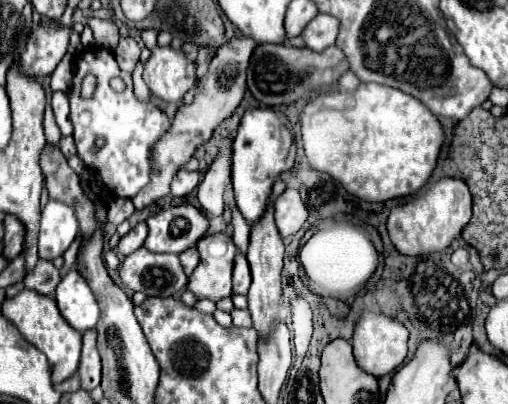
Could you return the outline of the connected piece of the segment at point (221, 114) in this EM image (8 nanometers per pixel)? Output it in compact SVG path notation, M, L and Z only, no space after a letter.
M234 37L234 39L230 39L230 41L226 41L224 45L218 47L216 57L212 59L208 73L198 79L194 101L190 105L182 105L176 111L170 129L152 147L152 151L150 151L150 161L152 161L150 181L132 199L136 209L144 209L146 205L158 201L160 197L166 197L170 193L170 181L178 173L178 169L192 159L194 151L212 137L214 129L224 119L232 117L232 113L236 111L236 107L244 99L246 67L248 67L248 59L250 59L254 47L256 47L256 41L252 41L250 37Z

